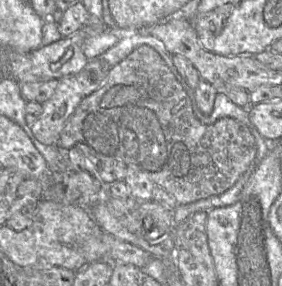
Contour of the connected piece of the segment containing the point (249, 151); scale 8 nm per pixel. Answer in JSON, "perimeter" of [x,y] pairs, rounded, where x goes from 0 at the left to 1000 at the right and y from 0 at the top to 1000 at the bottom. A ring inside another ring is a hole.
{"perimeter":[[[514,157],[486,164],[443,206],[397,231],[362,297],[316,332],[301,332],[259,399],[234,423],[213,465],[202,510],[216,524],[238,528],[248,517],[266,514],[273,503],[298,503],[309,510],[340,552],[401,552],[436,563],[447,577],[482,580],[500,598],[511,598],[553,650],[578,657],[592,675],[599,675],[635,717],[691,706],[741,685],[787,678],[840,636],[851,615],[890,577],[908,545],[904,486],[879,444],[858,427],[816,409],[791,409],[741,437],[713,430],[688,399],[688,385],[681,381],[677,353],[663,325],[606,255],[582,210],[557,178],[550,178],[550,171]]]}

